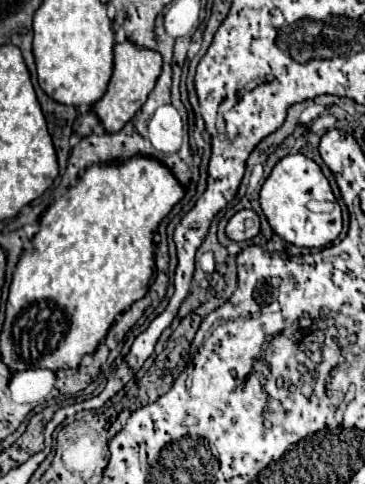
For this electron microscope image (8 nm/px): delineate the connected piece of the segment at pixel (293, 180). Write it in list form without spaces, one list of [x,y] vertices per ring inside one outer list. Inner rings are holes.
[[[289,153],[271,171],[261,187],[261,209],[271,229],[287,243],[297,247],[325,247],[333,243],[343,229],[343,215],[337,197],[321,167],[303,153]]]

